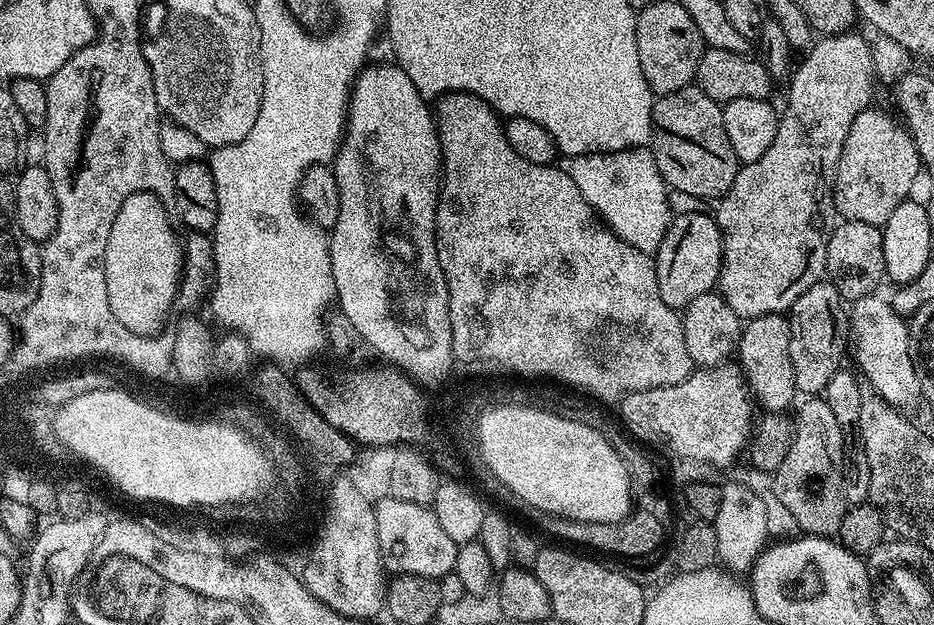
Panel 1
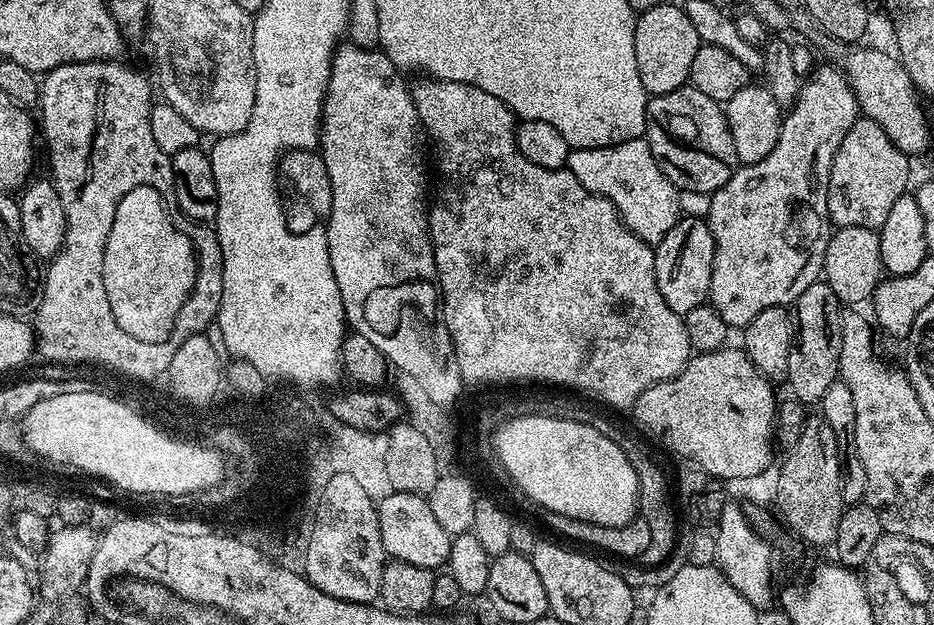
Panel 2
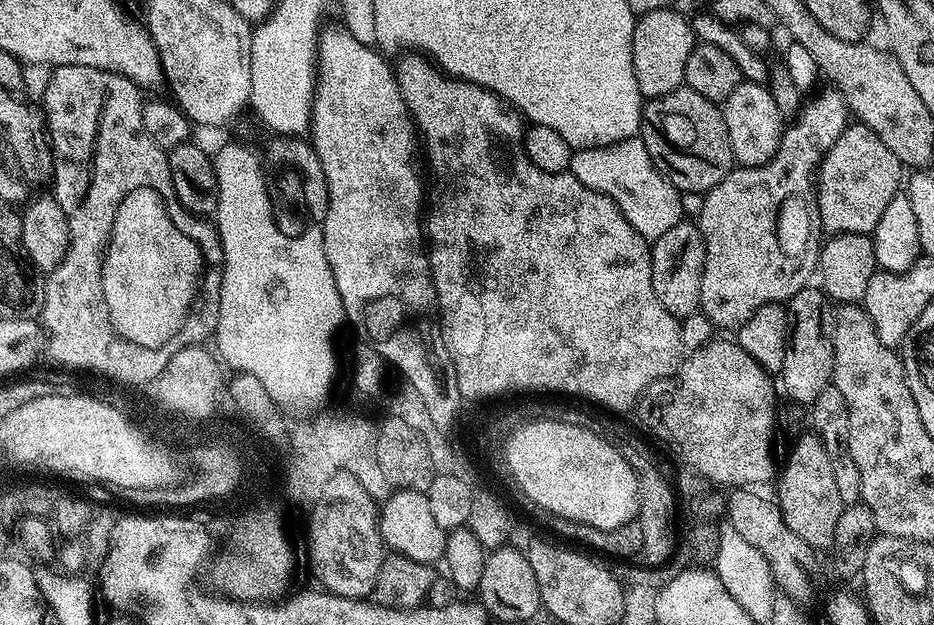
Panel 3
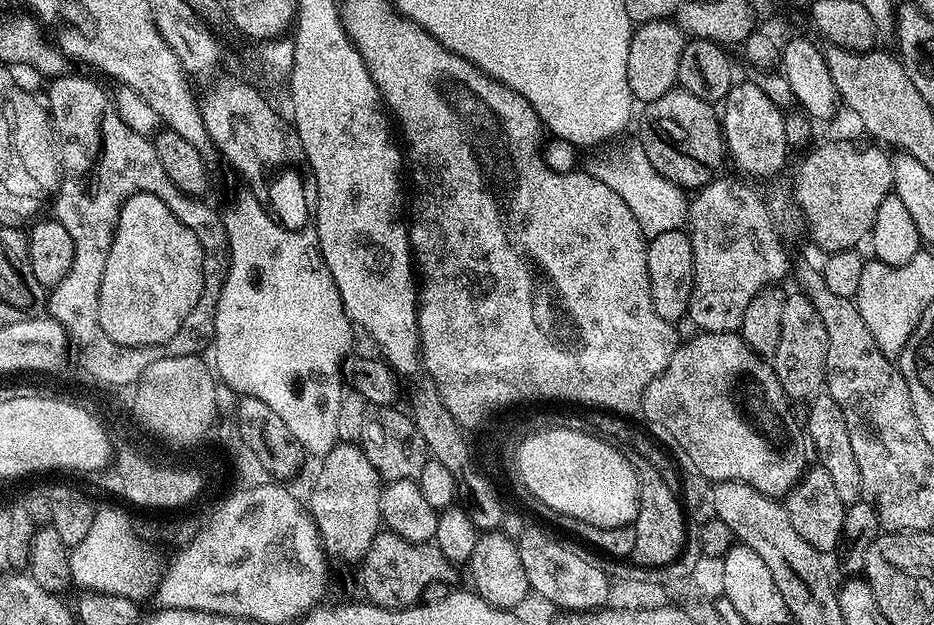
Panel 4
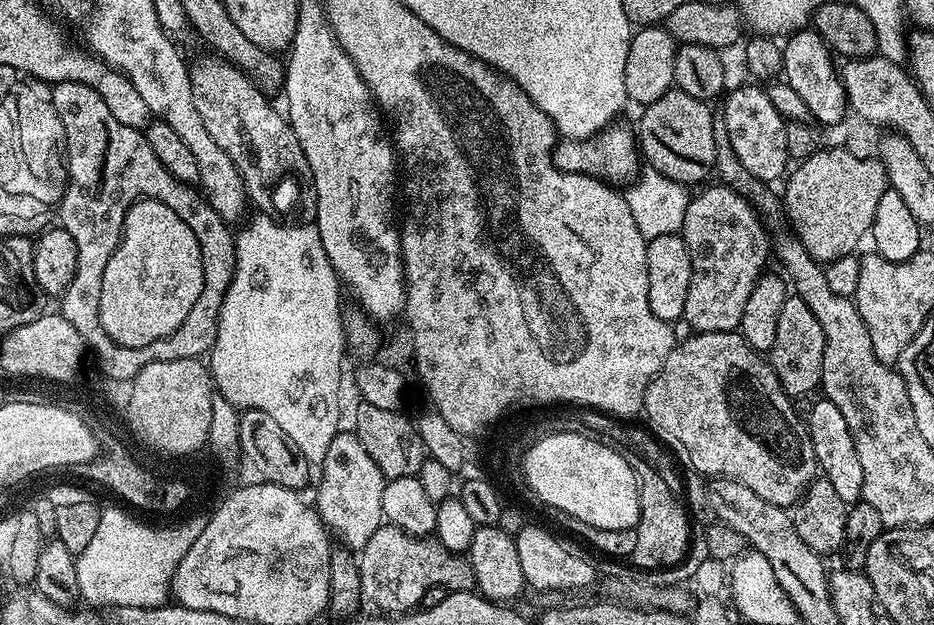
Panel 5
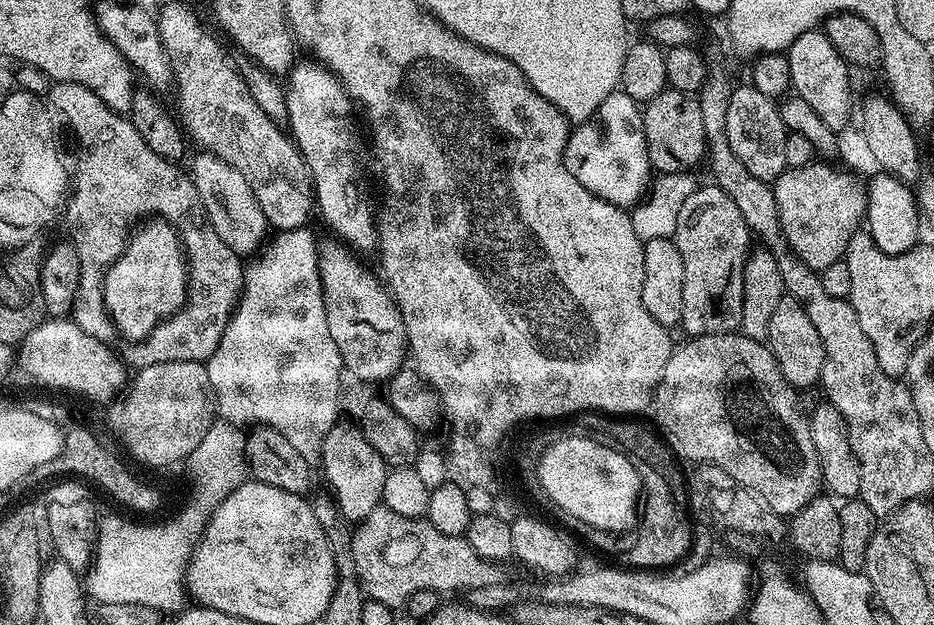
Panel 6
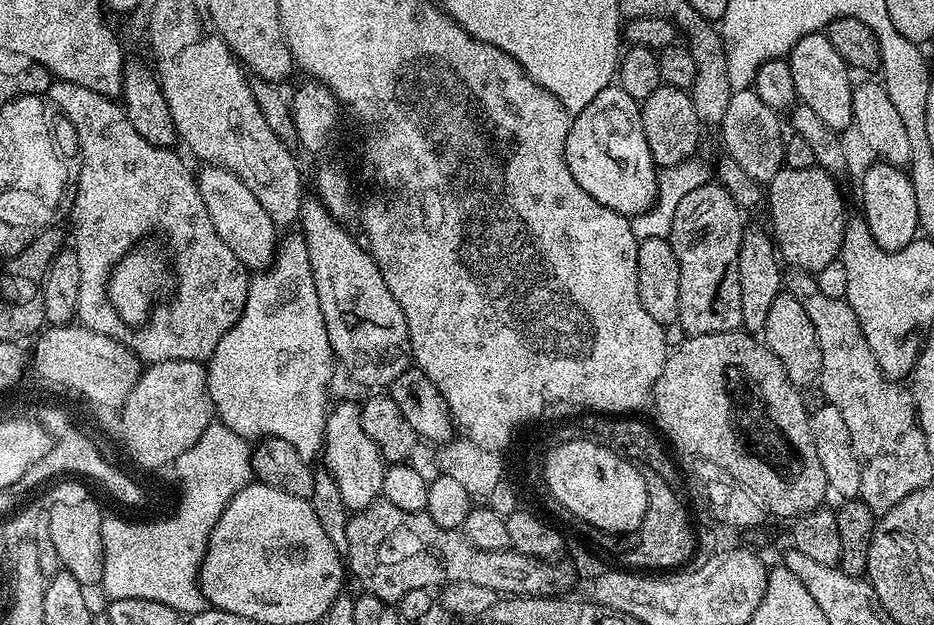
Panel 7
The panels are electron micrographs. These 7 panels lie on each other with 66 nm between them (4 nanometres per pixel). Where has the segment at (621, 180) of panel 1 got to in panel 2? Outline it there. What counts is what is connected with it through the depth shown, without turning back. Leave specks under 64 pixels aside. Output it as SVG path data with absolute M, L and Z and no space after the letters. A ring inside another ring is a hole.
M647 139L627 140L605 148L571 149L566 167L586 190L609 200L624 219L625 226L648 244L660 244L682 218L681 193L662 174Z

